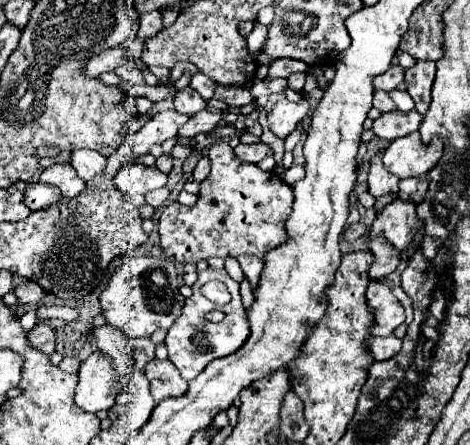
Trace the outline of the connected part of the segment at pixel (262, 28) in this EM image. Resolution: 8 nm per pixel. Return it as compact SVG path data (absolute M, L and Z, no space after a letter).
M255 22L253 31L247 36L247 46L249 47L249 53L254 57L257 62L257 55L265 44L267 39L268 27L260 23Z

